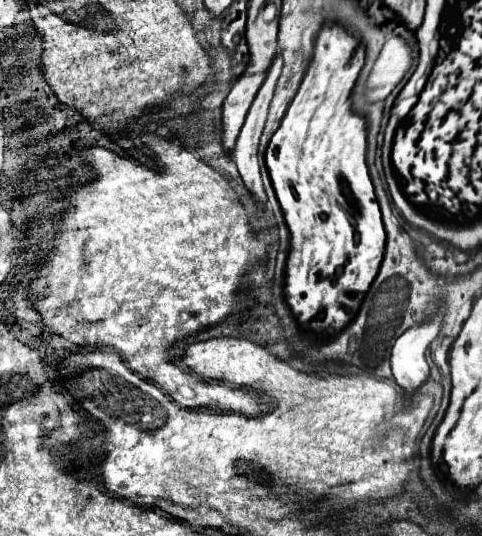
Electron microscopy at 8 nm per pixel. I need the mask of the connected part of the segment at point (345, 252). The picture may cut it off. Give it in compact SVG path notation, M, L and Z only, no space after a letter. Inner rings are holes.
M337 20L325 22L317 34L313 58L301 80L301 86L265 150L269 178L291 232L291 250L285 270L285 298L303 332L311 330L335 334L345 324L349 324L349 320L353 320L353 316L357 314L357 308L361 306L361 300L369 290L373 276L377 276L377 268L385 250L381 210L365 164L367 118L355 112L351 102L351 92L355 88L363 62L363 40ZM339 180L345 180L349 184L349 190L357 202L355 208L347 204Z

